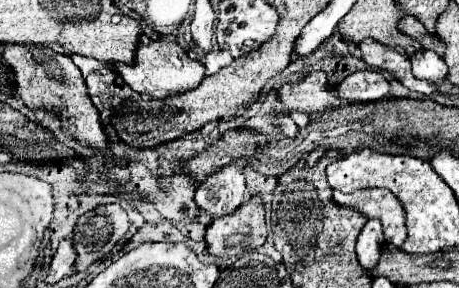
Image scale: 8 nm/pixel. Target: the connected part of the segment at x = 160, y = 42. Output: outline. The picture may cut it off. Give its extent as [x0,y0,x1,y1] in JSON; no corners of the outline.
[115,39,205,97]

